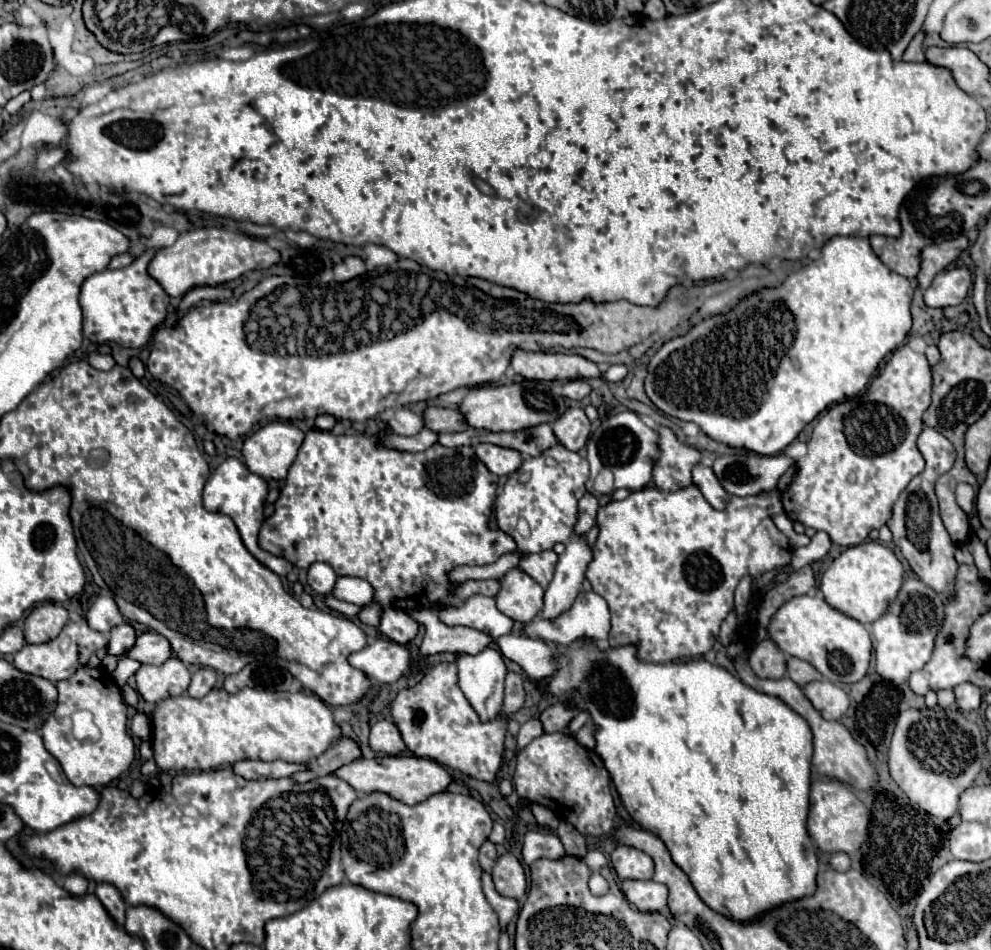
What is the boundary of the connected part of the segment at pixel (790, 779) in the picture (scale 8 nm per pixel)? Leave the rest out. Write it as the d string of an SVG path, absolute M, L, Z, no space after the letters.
M503 635L495 641L505 657L519 663L523 671L529 675L529 679L543 679L551 677L547 691L561 697L563 693L569 693L567 701L573 709L587 709L593 717L593 723L599 727L595 733L597 747L595 751L601 755L605 769L609 771L621 801L627 809L627 813L645 829L657 835L665 847L669 849L673 861L687 873L689 881L693 883L697 895L705 905L709 905L715 913L721 913L723 917L729 917L731 921L753 921L757 913L765 913L765 909L773 909L773 905L783 905L785 901L797 901L797 897L809 897L809 893L815 893L817 889L817 855L813 841L807 833L807 813L809 813L809 787L811 787L811 757L813 757L813 733L807 725L807 721L797 715L791 707L787 707L781 699L757 693L751 687L745 687L739 679L735 679L729 671L723 667L711 665L705 659L693 659L685 663L641 663L637 661L637 649L633 645L609 649L607 653L599 653L591 649L591 641L583 639L563 653L557 647L547 645L541 639L527 639L525 635Z

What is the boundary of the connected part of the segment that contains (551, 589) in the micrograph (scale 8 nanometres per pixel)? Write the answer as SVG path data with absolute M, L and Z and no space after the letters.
M573 535L567 543L563 555L555 565L555 575L551 585L545 591L545 609L541 611L543 619L559 617L561 613L569 611L575 597L581 591L581 583L585 579L585 569L591 561L593 553L585 543L585 537Z

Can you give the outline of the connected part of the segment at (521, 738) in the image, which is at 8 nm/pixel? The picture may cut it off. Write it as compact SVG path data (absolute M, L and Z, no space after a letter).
M537 717L529 719L527 723L521 725L521 731L519 731L519 735L517 735L517 749L523 749L531 739L535 739L535 737L539 737L539 735L543 735L543 733L545 733L545 731L543 731L543 723L541 723Z

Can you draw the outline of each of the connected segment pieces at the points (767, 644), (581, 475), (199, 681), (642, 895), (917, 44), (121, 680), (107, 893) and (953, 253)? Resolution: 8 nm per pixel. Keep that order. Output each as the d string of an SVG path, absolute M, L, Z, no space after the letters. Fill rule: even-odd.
M767 639L757 643L749 653L749 667L761 679L781 679L785 677L785 655L771 639Z
M561 443L547 449L539 457L525 459L513 477L503 487L503 493L495 501L497 525L517 541L517 549L523 553L541 553L553 549L555 543L565 543L573 535L577 521L577 501L585 495L585 481L589 479L589 463ZM519 473L529 473L527 485L517 481ZM525 519L531 527L531 535L523 537L517 531L517 521Z
M199 669L191 679L187 695L197 697L197 699L205 697L215 687L215 681L217 681L217 673L213 669Z
M623 881L621 891L639 911L665 913L667 911L667 887L655 881Z
M919 31L913 41L909 43L905 55L903 55L903 61L925 61L925 53L923 53L923 39L925 39L925 33Z
M129 657L121 659L121 661L117 663L117 669L113 671L113 679L115 679L115 683L117 683L119 687L123 687L123 685L127 683L127 679L129 679L139 667L141 667L141 663L135 661L135 659L129 659Z
M97 885L95 895L99 897L99 901L103 903L103 907L107 909L107 913L113 917L113 921L117 923L117 927L123 927L125 923L125 899L121 897L121 893L117 893L117 889L113 889L113 885Z
M957 237L953 241L943 241L937 245L929 245L921 251L921 271L917 275L917 281L923 289L927 289L937 273L947 269L965 249L969 249L967 237Z

